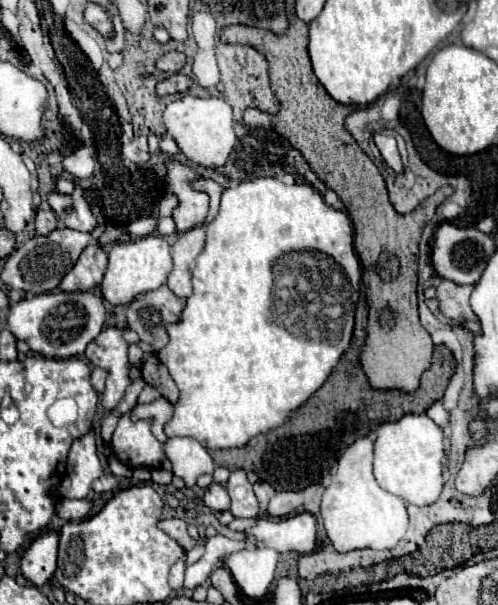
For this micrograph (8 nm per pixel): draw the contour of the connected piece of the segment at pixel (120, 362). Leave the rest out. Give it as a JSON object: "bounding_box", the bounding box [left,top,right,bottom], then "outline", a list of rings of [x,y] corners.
{"bounding_box":[84,325,132,411],"outline":[[[108,325],[96,339],[92,339],[84,351],[84,357],[104,371],[108,371],[106,377],[106,389],[102,393],[102,407],[106,411],[114,411],[118,403],[122,401],[126,387],[132,383],[130,379],[130,361],[128,361],[128,343],[124,339],[122,327]]]}

